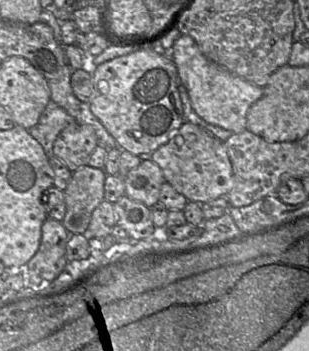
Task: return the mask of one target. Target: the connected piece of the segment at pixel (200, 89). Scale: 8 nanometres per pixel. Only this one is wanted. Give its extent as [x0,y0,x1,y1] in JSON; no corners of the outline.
[172,35,263,133]

